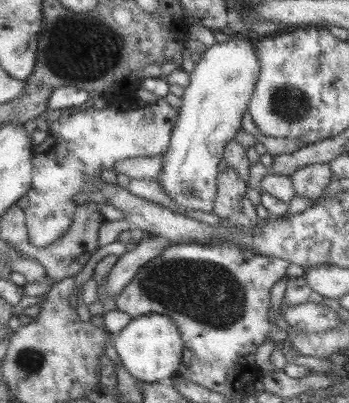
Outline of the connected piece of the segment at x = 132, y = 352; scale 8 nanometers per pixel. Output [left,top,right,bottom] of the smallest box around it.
[112,314,184,383]

